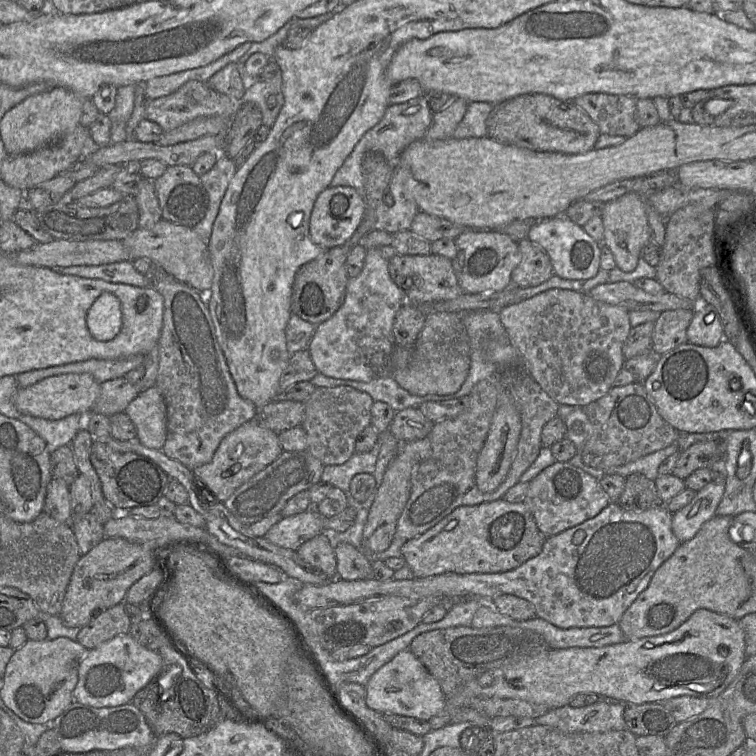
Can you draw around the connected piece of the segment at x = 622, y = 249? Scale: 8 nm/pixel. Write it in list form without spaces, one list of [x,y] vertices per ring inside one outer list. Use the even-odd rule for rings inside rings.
[[[635,192],[625,193],[612,201],[600,204],[600,217],[604,228],[601,245],[609,247],[617,267],[625,272],[633,271],[637,266],[641,250],[650,241],[645,198]]]

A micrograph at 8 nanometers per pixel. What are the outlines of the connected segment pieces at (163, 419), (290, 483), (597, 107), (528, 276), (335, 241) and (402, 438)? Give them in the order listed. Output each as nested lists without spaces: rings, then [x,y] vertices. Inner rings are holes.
[[[156,385],[140,392],[124,412],[136,426],[136,438],[141,444],[162,449],[167,438],[167,414],[163,395]]]
[[[308,450],[281,454],[263,470],[241,485],[224,502],[232,515],[245,526],[280,513],[286,502],[297,493],[321,481],[324,465]]]
[[[587,93],[578,96],[573,101],[597,124],[601,134],[629,138],[640,130],[640,126],[636,121],[636,100],[625,95]]]
[[[527,238],[517,243],[521,259],[511,273],[512,285],[527,288],[548,280],[554,272],[547,253]]]
[[[347,186],[328,187],[315,200],[309,220],[312,242],[325,250],[346,244],[357,231],[365,213],[365,202],[356,189]]]
[[[410,407],[395,413],[389,431],[399,442],[409,442],[427,437],[433,426],[417,407]]]

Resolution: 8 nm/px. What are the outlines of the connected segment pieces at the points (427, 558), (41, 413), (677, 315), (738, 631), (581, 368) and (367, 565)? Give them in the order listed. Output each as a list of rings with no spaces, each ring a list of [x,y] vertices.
[[[502,498],[457,507],[420,536],[407,540],[401,547],[401,557],[415,578],[445,573],[505,572],[538,555],[546,538],[524,503],[511,503]]]
[[[88,373],[61,374],[45,378],[31,386],[19,388],[13,397],[16,409],[26,415],[59,420],[74,413],[90,414],[100,394],[100,383]]]
[[[694,309],[662,311],[654,323],[651,351],[662,355],[686,343],[686,331],[693,315]]]
[[[698,609],[683,624],[667,634],[640,639],[625,638],[621,643],[604,647],[549,649],[536,656],[510,661],[468,682],[453,696],[447,696],[444,710],[428,722],[432,730],[445,727],[458,710],[469,708],[477,697],[521,699],[546,705],[550,709],[569,705],[572,698],[580,693],[594,693],[634,704],[661,702],[683,695],[712,699],[735,679],[746,658],[745,633],[739,621],[708,609]]]
[[[549,289],[517,304],[498,310],[508,343],[520,354],[530,376],[559,405],[584,407],[604,396],[624,367],[623,344],[631,329],[629,312],[621,306],[604,303],[583,291]]]
[[[334,542],[336,578],[345,581],[365,580],[371,577],[372,563],[354,546]]]

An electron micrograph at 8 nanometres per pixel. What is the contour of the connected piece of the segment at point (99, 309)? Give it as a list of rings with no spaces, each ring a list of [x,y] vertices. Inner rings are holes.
[[[110,292],[102,293],[89,308],[86,324],[95,339],[107,341],[114,338],[122,327],[120,300]]]

